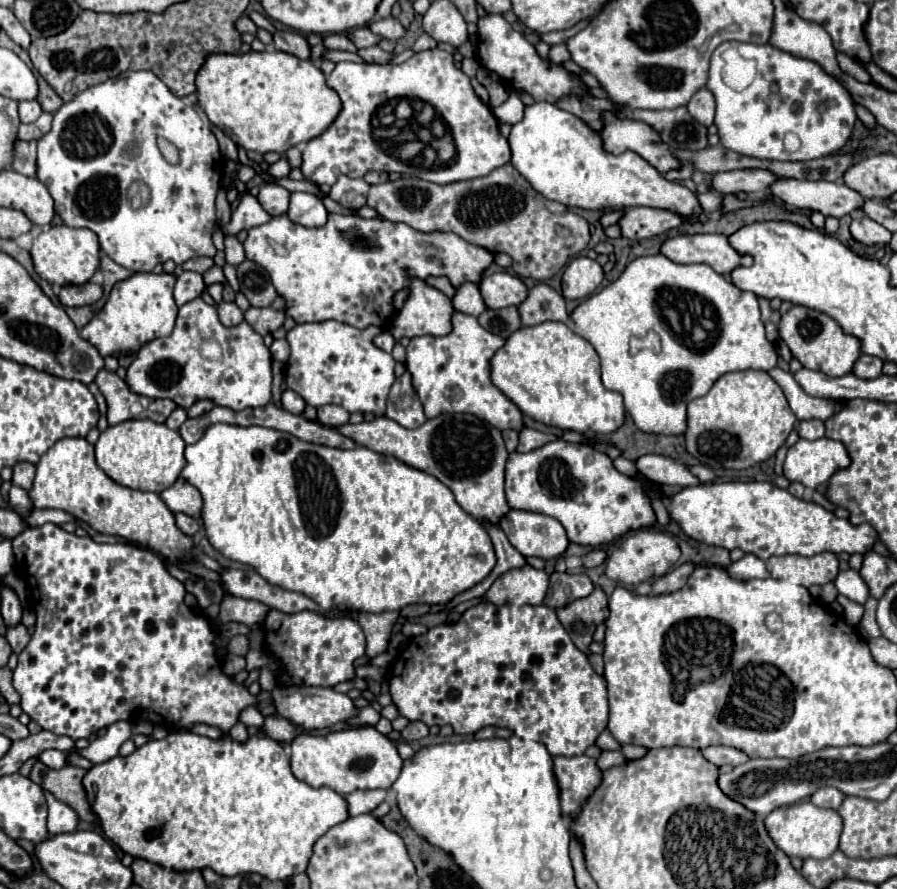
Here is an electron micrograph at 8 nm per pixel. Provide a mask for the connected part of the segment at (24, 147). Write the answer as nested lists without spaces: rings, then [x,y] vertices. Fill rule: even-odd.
[[[18,141],[16,143],[12,169],[26,177],[36,175],[36,141]]]

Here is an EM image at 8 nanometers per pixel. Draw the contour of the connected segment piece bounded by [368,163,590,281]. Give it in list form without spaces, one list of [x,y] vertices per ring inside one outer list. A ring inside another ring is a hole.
[[[510,165],[494,169],[486,177],[456,181],[448,185],[436,185],[418,177],[402,177],[398,181],[372,185],[368,191],[368,207],[376,209],[380,217],[388,221],[404,221],[416,231],[452,231],[468,243],[480,245],[490,253],[508,253],[512,257],[512,269],[520,277],[532,277],[546,281],[554,277],[570,257],[578,255],[590,241],[590,225],[584,217],[572,213],[566,205],[538,195],[538,191]]]

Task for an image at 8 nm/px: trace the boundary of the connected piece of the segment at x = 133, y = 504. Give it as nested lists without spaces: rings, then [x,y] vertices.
[[[66,437],[52,445],[36,465],[36,479],[28,491],[34,507],[38,509],[62,509],[84,521],[98,533],[118,535],[122,539],[134,541],[156,555],[160,555],[168,565],[178,561],[192,561],[194,541],[176,527],[174,513],[166,507],[158,493],[144,493],[112,481],[94,461],[94,447],[86,439]]]

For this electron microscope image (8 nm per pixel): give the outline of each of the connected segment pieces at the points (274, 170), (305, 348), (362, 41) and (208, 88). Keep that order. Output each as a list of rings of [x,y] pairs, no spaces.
[[[282,157],[278,163],[270,165],[270,167],[268,167],[268,173],[270,173],[270,175],[274,175],[276,179],[280,179],[280,177],[286,177],[286,175],[290,173],[290,167],[288,167],[288,161],[286,161],[286,157]]]
[[[320,321],[320,323],[302,323],[296,325],[292,331],[288,331],[286,339],[290,343],[290,359],[286,363],[286,385],[288,389],[296,391],[298,395],[304,397],[308,405],[322,407],[328,403],[342,405],[348,413],[374,413],[374,415],[384,415],[386,411],[386,397],[388,391],[394,383],[394,359],[390,353],[380,351],[374,345],[374,337],[382,329],[378,327],[368,327],[368,329],[356,329],[340,321]]]
[[[358,27],[354,31],[350,31],[350,39],[354,41],[354,45],[358,49],[362,47],[372,47],[372,45],[378,45],[382,39],[380,35],[372,35],[372,31],[368,31],[368,27]]]
[[[266,49],[262,53],[248,51],[238,55],[208,55],[196,75],[196,93],[200,107],[206,111],[214,127],[226,131],[228,137],[246,151],[256,151],[262,155],[268,151],[286,153],[286,149],[292,145],[308,143],[334,121],[342,107],[338,95],[326,85],[324,73],[312,61],[302,61],[276,49]]]

